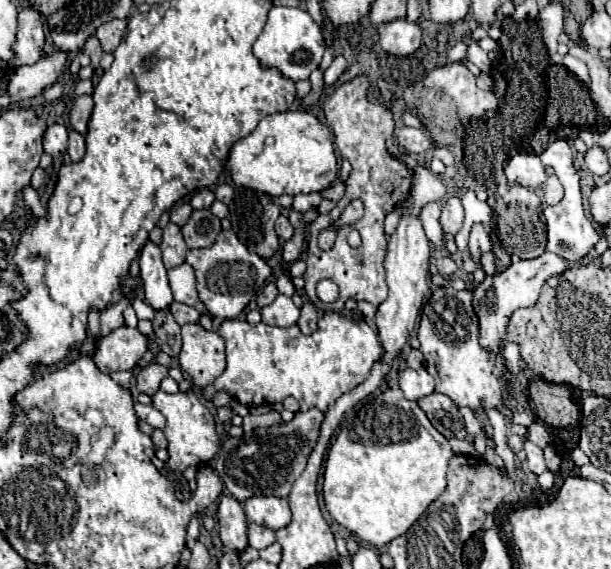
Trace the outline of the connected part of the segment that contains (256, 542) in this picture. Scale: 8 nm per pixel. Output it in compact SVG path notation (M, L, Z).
M249 524L249 546L255 550L263 550L275 542L275 532L265 526Z

